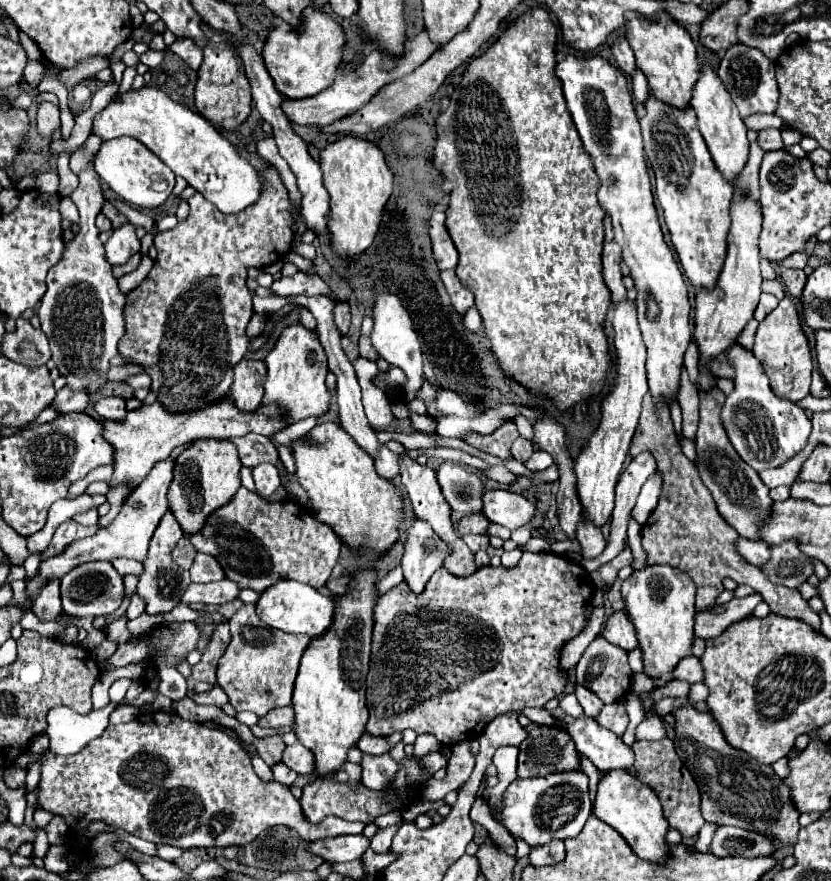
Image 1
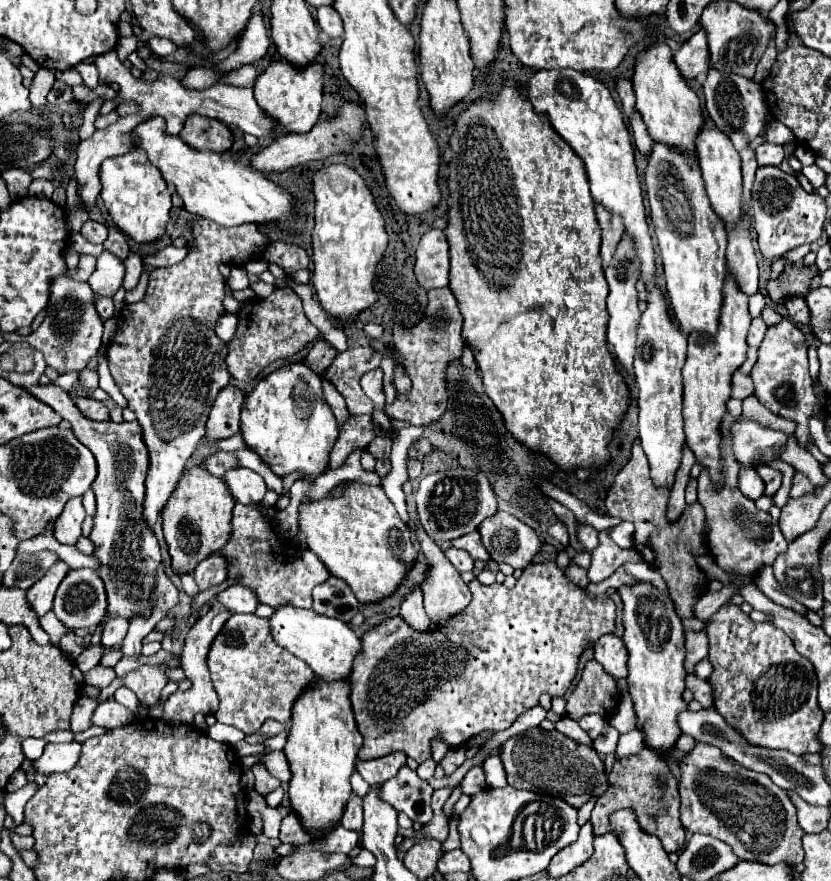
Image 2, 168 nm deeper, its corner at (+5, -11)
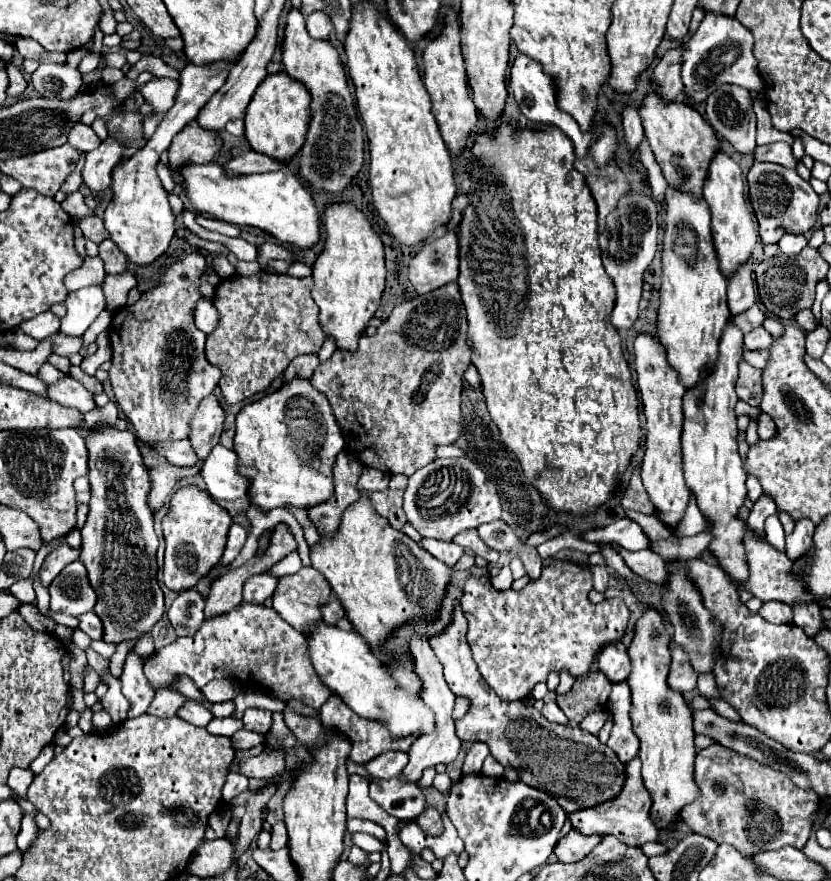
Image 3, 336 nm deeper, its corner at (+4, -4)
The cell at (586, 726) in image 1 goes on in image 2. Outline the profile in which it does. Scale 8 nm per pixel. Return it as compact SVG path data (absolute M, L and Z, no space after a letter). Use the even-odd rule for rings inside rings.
M563 716L563 718L561 718L557 724L555 724L555 728L557 728L561 734L569 736L571 740L575 740L577 744L585 744L585 746L593 748L593 740L589 738L589 734L585 734L585 730L583 730L583 728L577 724L577 720Z

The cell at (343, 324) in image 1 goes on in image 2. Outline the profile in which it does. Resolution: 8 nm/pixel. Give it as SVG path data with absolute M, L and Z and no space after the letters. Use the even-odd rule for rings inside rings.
M319 338L313 344L313 348L309 350L309 354L307 354L307 358L303 362L319 374L319 372L323 372L333 362L335 356L337 356L337 350L329 342L325 342L323 338Z

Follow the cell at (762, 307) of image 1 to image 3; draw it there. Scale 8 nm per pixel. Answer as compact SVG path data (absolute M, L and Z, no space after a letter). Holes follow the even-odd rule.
M764 327L754 329L754 331L750 331L750 333L744 335L744 347L750 349L750 351L768 349L770 343L772 343L772 337L770 337L770 333L768 333Z

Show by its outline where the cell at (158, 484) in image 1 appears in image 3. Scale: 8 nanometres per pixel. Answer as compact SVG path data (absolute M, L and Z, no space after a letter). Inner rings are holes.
M188 253L164 271L158 287L144 293L132 307L116 311L108 327L112 345L112 367L108 373L116 403L148 445L166 439L186 439L194 409L216 389L222 375L218 367L206 363L206 333L196 329L192 319L192 309L200 299L200 275L206 269L206 259L200 253Z

